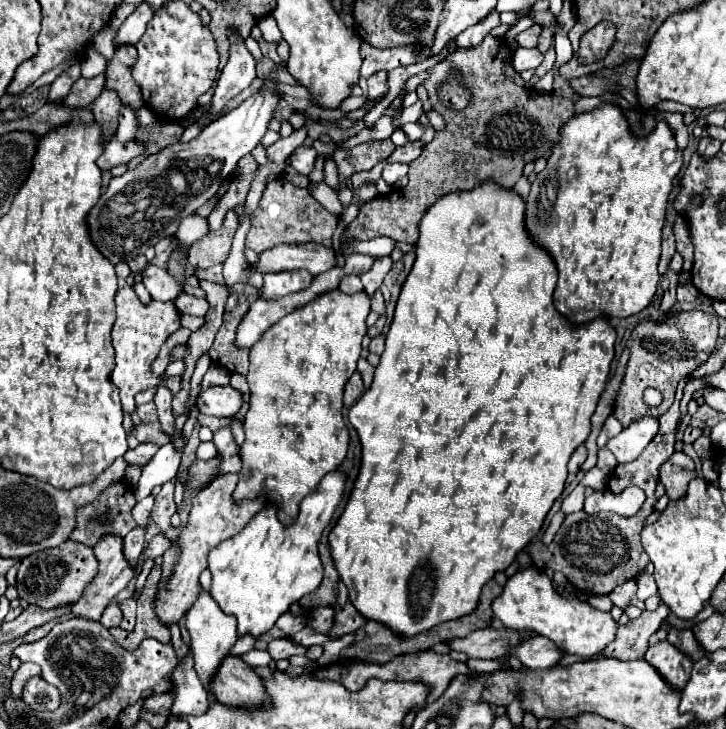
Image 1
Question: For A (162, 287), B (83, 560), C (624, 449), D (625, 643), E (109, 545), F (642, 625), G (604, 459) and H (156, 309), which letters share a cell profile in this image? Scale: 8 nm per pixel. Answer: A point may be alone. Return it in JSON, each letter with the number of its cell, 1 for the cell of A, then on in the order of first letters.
{"A":1,"B":2,"C":3,"D":4,"E":5,"F":4,"G":6,"H":7}

